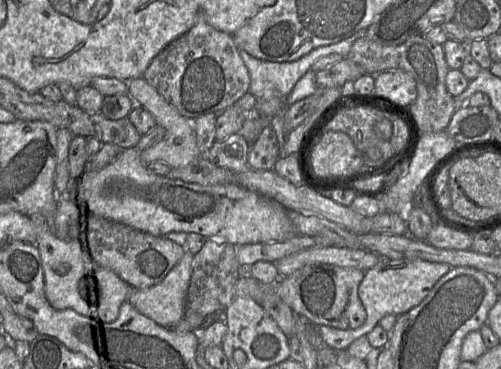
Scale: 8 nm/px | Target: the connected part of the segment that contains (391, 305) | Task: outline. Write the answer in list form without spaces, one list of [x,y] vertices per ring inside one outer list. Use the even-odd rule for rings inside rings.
[[[380,260],[365,272],[358,288],[359,299],[366,310],[366,320],[355,329],[338,329],[325,325],[316,326],[325,343],[334,349],[347,349],[355,340],[366,336],[386,315],[401,315],[419,305],[437,281],[451,270],[445,263],[424,260]]]

